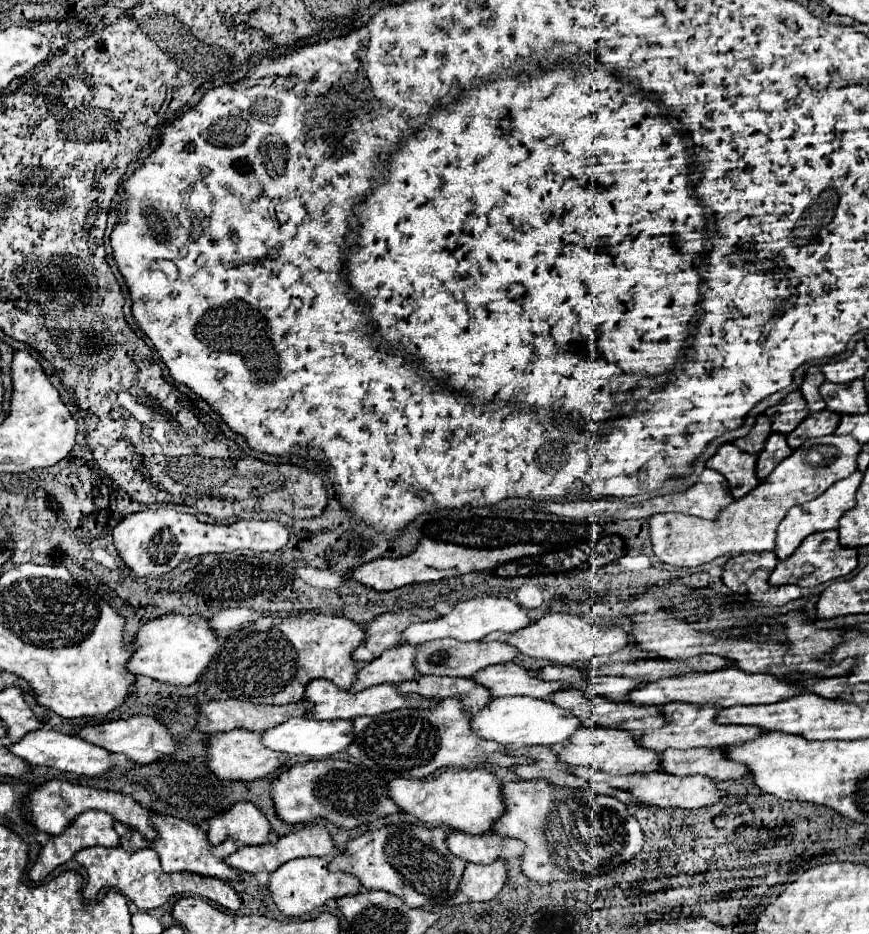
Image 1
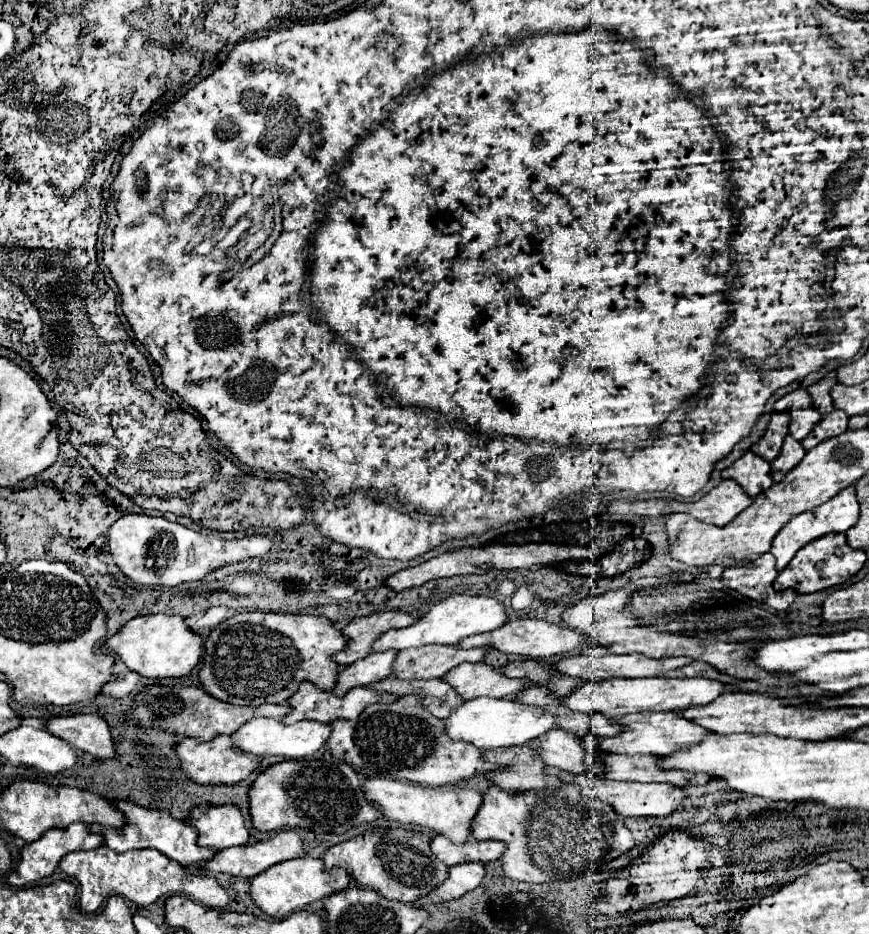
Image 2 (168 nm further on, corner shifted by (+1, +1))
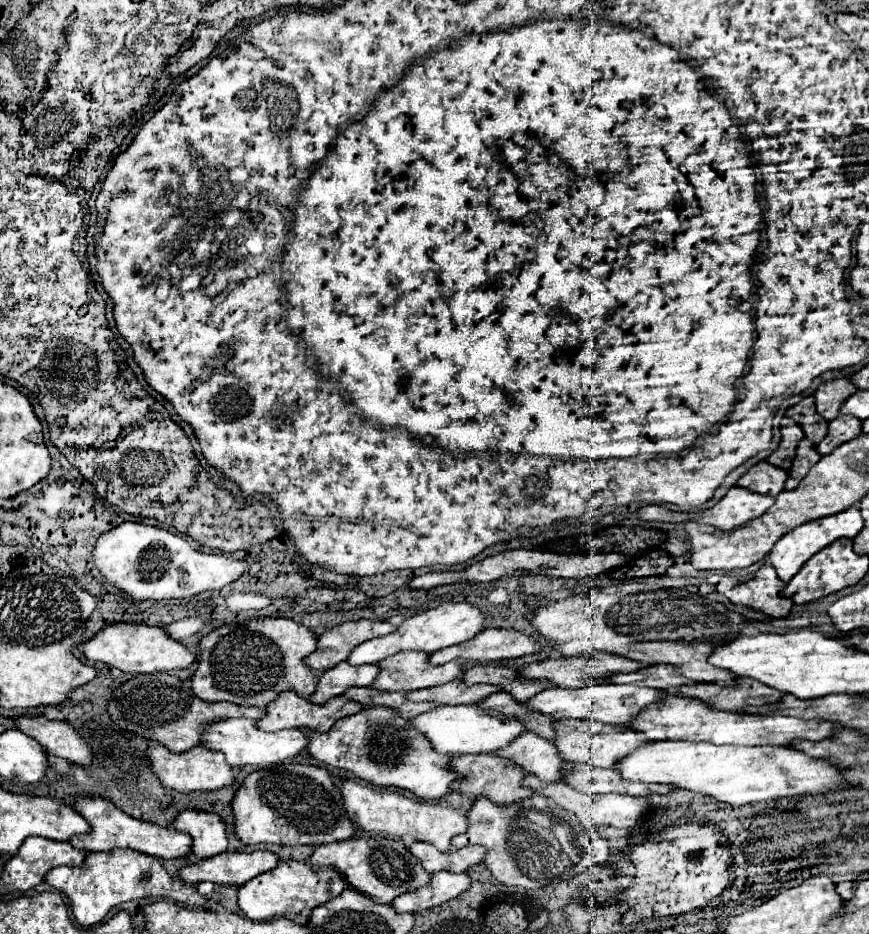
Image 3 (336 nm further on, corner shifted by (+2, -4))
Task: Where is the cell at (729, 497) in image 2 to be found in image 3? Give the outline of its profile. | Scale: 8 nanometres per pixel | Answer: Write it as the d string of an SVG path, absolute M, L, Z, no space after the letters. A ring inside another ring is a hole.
M732 486L714 508L702 512L702 524L710 524L718 530L732 530L756 516L762 516L772 506L772 502L774 498L770 496Z

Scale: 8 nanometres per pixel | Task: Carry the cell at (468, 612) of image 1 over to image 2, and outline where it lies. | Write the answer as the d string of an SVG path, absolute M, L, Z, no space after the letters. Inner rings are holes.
M449 595L435 607L431 607L419 621L415 621L411 627L405 629L391 629L389 633L383 633L373 643L373 653L379 651L401 651L409 647L421 647L421 645L457 645L463 637L475 635L475 633L487 633L497 627L501 627L507 621L507 613L501 601L491 597L473 597L473 595Z

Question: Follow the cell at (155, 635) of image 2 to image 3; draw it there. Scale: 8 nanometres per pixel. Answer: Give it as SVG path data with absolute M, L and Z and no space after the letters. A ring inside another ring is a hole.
M112 624L98 632L92 640L80 646L84 656L88 660L104 662L112 668L118 668L122 672L128 672L132 676L136 674L156 674L156 672L168 672L168 670L180 670L188 668L196 654L190 652L184 644L176 642L164 626L148 626L148 624Z

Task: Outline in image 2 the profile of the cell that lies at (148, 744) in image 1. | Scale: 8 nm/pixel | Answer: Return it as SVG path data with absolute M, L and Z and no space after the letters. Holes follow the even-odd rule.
M69 715L69 717L51 717L43 727L73 745L79 751L87 751L97 759L115 757L115 743L111 741L111 731L105 719L99 715Z

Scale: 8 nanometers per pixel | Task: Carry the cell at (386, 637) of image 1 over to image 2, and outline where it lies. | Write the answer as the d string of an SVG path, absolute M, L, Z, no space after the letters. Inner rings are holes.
M399 611L373 613L367 617L353 619L345 625L343 635L347 637L347 645L341 653L335 653L333 659L337 665L351 665L357 659L363 659L371 653L371 643L385 631L407 627L407 615Z

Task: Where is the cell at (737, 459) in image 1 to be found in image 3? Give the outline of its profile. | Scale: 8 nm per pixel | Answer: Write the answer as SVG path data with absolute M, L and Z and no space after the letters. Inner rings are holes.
M758 462L754 464L736 484L752 490L756 494L764 494L764 496L776 496L778 492L784 490L784 482L788 478L788 472L772 466L768 462Z

